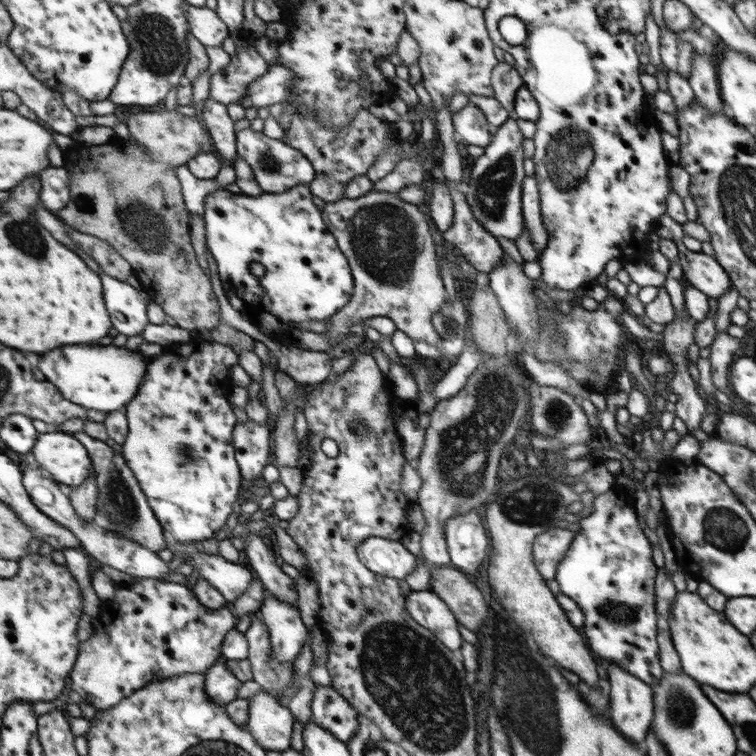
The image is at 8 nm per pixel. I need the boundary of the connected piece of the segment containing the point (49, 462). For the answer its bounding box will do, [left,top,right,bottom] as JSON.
[32,429,93,487]

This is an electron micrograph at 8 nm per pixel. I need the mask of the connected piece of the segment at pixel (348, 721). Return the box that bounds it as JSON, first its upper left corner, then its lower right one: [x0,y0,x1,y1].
[311,685,361,742]

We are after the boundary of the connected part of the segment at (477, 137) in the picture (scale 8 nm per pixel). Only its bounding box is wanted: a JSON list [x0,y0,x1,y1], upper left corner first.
[451,105,491,148]

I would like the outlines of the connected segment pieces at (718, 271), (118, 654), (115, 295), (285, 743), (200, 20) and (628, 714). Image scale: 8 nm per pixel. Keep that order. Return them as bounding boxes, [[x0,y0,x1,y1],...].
[[677,244,732,299],[70,578,263,711],[101,273,148,337],[246,691,294,751],[185,6,228,48],[601,662,651,742]]

